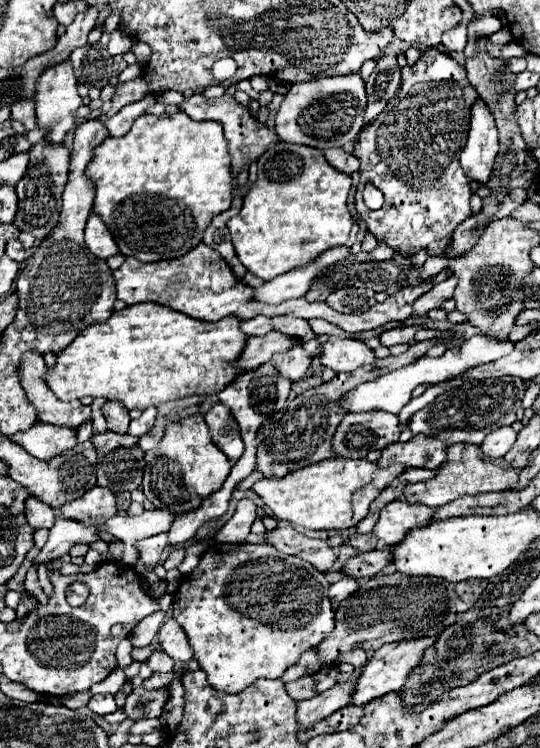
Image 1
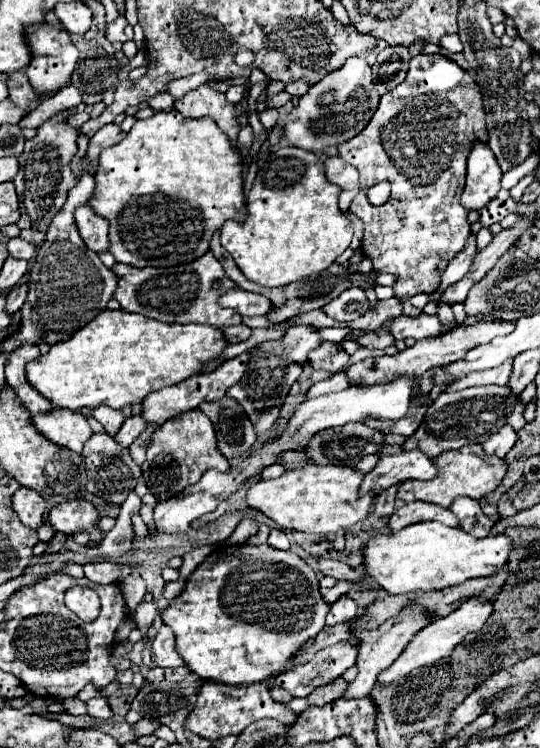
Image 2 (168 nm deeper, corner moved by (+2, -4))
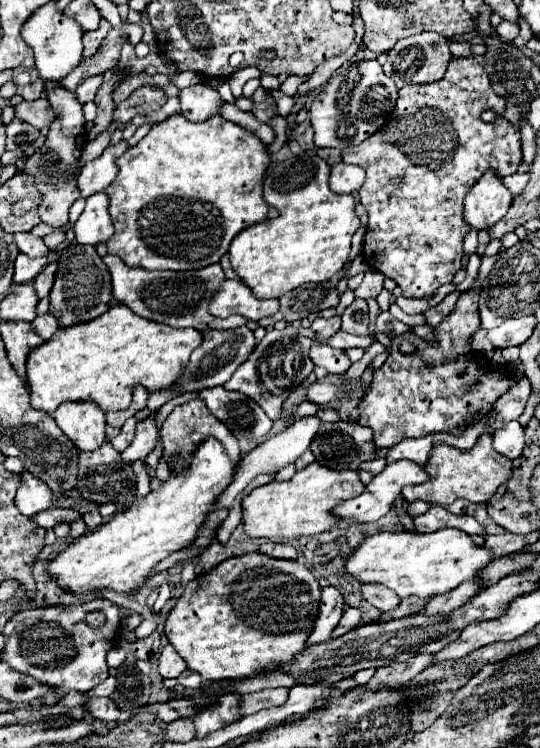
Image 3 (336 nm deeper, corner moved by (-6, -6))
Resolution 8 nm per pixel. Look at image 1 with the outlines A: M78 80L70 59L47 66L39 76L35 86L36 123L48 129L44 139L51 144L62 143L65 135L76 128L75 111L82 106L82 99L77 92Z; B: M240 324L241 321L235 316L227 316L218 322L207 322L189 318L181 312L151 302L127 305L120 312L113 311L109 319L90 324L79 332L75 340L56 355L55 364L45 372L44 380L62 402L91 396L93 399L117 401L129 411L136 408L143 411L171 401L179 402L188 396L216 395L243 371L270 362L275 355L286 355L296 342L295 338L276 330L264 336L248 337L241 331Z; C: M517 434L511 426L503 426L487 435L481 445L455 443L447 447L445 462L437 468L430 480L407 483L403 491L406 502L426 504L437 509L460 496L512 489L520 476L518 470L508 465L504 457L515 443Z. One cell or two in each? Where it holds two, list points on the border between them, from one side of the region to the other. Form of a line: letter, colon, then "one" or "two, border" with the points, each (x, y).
A: one
B: two, border (248, 337), (236, 363), (238, 367), (244, 370)
C: two, border (480, 445), (480, 450), (489, 458), (503, 458)

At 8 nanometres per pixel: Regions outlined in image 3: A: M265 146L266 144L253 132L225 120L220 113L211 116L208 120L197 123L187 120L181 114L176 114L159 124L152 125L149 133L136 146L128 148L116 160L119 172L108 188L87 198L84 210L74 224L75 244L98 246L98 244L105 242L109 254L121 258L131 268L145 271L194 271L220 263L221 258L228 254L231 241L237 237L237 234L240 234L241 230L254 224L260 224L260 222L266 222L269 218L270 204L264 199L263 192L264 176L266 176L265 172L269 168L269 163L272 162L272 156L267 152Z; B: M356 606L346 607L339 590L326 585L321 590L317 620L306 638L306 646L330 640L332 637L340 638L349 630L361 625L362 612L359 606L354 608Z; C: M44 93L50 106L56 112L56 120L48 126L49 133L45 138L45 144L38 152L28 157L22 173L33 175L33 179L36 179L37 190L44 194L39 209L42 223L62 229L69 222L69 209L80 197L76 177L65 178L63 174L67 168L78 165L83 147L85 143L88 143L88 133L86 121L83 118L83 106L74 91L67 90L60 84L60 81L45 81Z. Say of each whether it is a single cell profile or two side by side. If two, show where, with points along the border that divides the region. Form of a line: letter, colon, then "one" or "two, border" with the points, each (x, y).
A: two, border (103, 191), (109, 199), (108, 211), (113, 227), (112, 235), (107, 242)
B: two, border (345, 606), (340, 619), (330, 633), (332, 636)
C: one

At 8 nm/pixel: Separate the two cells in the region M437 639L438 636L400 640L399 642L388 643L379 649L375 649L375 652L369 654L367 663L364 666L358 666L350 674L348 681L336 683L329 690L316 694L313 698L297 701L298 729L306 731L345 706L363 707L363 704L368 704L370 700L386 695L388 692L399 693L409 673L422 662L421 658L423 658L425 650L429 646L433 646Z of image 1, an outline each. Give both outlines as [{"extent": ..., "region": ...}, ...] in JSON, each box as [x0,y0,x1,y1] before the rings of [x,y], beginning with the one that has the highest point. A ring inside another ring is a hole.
[{"extent":[350,636,438,707],"region":[[[438,636],[400,640],[399,642],[388,643],[379,649],[375,649],[375,652],[369,654],[368,661],[364,664],[362,673],[360,673],[359,681],[356,681],[356,690],[352,693],[350,705],[363,707],[363,704],[368,704],[370,700],[386,695],[388,692],[399,693],[409,673],[422,662],[421,658],[423,658],[425,650],[429,646],[433,646],[437,639]]]},{"extent":[297,666,364,731],"region":[[[358,666],[345,683],[336,683],[313,698],[297,701],[298,729],[306,731],[340,708],[350,705],[352,693],[356,690],[356,681],[359,681],[363,668],[364,666]]]}]

